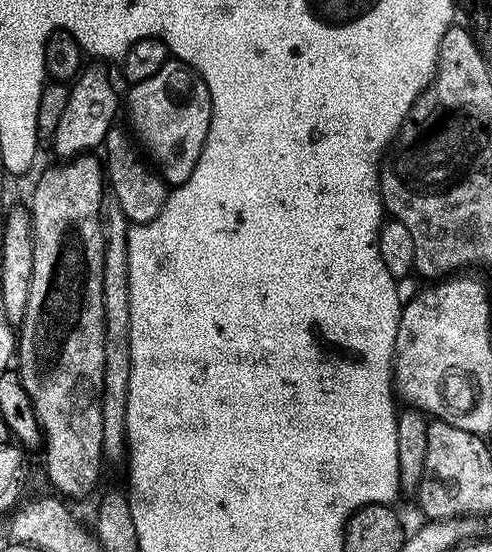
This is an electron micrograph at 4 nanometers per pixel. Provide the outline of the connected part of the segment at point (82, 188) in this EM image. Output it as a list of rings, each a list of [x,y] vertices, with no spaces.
[[[84,154],[59,162],[56,168],[47,168],[39,176],[31,192],[31,225],[33,226],[33,278],[29,282],[29,302],[25,306],[23,321],[17,325],[17,371],[25,390],[35,407],[39,424],[43,428],[43,444],[47,448],[47,476],[56,493],[67,496],[87,496],[99,480],[99,471],[105,465],[103,454],[103,383],[105,382],[105,302],[103,301],[103,267],[105,266],[105,238],[103,217],[105,215],[105,168],[100,157]]]

